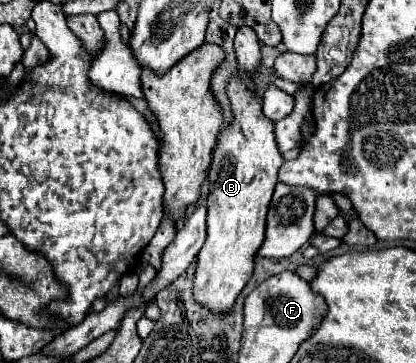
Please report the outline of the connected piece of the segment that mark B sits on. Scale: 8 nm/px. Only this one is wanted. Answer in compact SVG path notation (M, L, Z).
M237 28L235 54L239 76L229 86L233 122L223 126L213 150L207 196L207 240L197 256L193 278L193 300L219 318L233 310L237 296L253 276L255 258L265 238L267 210L277 184L277 170L283 164L273 134L273 122L265 120L261 100L253 98L251 92L253 80L249 74L257 70L261 60L261 44L253 28Z

